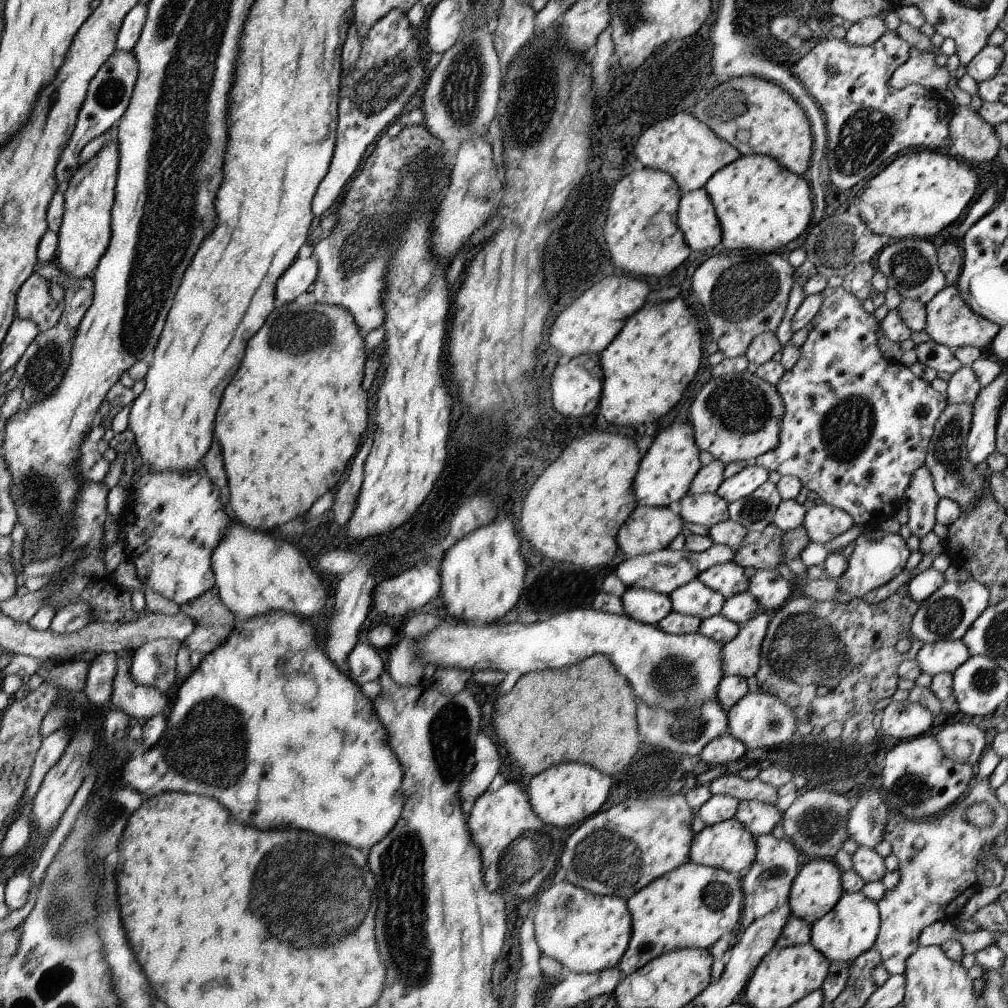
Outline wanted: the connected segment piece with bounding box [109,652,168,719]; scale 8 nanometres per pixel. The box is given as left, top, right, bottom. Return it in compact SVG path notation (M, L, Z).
M132 652L118 657L109 702L129 718L152 718L166 706L167 696L156 687L137 683L131 675Z

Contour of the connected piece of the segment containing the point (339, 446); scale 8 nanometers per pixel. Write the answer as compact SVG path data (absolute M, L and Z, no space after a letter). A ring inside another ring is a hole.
M324 303L312 304L312 306L298 306L298 304L286 304L272 312L272 318L268 318L268 326L252 338L252 346L248 346L248 358L242 360L240 370L228 384L222 396L222 404L216 414L216 438L224 450L224 466L228 474L228 488L230 502L227 511L241 525L250 529L270 532L270 528L282 526L298 516L304 516L318 498L322 498L330 488L338 484L344 470L348 468L350 458L356 454L362 436L368 428L368 394L362 388L362 376L364 376L364 362L366 362L366 348L364 340L358 334L358 328L354 324L354 316L342 305L325 305Z

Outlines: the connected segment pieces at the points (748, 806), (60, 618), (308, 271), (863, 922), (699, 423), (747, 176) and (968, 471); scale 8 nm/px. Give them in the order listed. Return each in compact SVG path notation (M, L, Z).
M754 800L739 801L735 814L735 817L755 838L771 834L781 816L782 811L778 806Z
M74 602L74 604L66 604L64 608L55 612L49 629L53 633L70 634L75 630L82 628L93 620L91 616L92 608L88 602Z
M297 258L296 266L284 274L284 282L280 282L280 290L276 290L276 300L286 304L286 302L296 301L301 294L310 291L315 278L317 277L317 259Z
M861 891L844 893L828 914L824 914L820 920L813 923L810 943L831 962L821 987L826 1004L832 1005L844 990L850 974L848 963L856 960L864 952L873 949L880 926L877 903L868 899Z
M744 370L712 378L692 402L689 422L699 449L727 465L732 461L754 461L776 448L784 414L784 402L777 388Z
M740 155L704 185L720 226L722 246L742 252L780 253L800 238L813 217L809 183L767 155Z
M948 403L936 420L934 434L932 434L931 442L928 444L925 457L925 466L932 476L934 490L936 490L938 497L954 500L960 504L962 511L968 512L976 506L978 494L984 492L990 485L990 482L983 481L983 478L987 477L987 473L980 474L985 470L984 466L977 467L968 462L966 444L972 424L972 412L974 412L974 404Z

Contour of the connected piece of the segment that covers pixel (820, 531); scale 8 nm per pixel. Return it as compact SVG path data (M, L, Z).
M818 504L807 510L802 526L807 531L809 541L825 545L854 525L852 518L843 509Z

